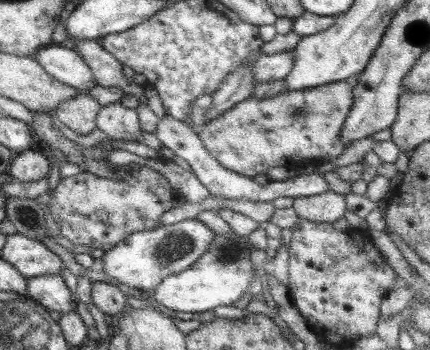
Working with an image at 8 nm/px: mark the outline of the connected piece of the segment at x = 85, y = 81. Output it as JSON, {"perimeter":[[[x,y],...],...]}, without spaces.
{"perimeter":[[[53,43],[39,50],[35,58],[55,79],[69,87],[87,92],[97,86],[89,64],[75,50]]]}

